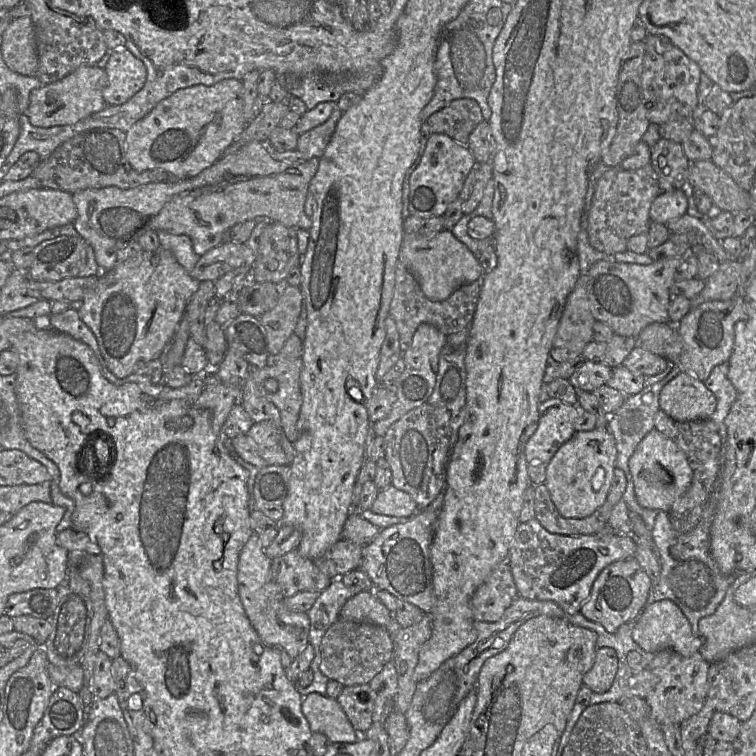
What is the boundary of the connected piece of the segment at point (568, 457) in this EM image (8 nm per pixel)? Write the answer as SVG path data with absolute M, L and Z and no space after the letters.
M608 427L579 431L560 446L546 465L545 484L559 513L565 518L585 518L604 502L611 487L617 449Z

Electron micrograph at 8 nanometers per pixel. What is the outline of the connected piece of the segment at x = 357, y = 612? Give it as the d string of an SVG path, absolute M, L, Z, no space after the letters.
M362 591L347 600L341 608L339 617L386 627L392 620L392 612L380 602L375 591Z

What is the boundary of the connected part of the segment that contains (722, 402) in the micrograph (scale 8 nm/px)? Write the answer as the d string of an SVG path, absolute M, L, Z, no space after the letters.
M728 362L715 366L703 384L714 394L717 400L716 409L710 419L716 424L721 437L720 463L722 467L727 446L725 418L737 395L736 389L728 379Z

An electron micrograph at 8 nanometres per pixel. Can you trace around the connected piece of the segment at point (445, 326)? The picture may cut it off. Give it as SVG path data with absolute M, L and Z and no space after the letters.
M398 260L389 317L396 322L401 351L405 352L408 350L418 326L422 323L433 325L446 336L469 329L476 311L480 290L481 280L477 280L471 284L459 287L443 301L431 301L424 295L413 273L403 262Z

